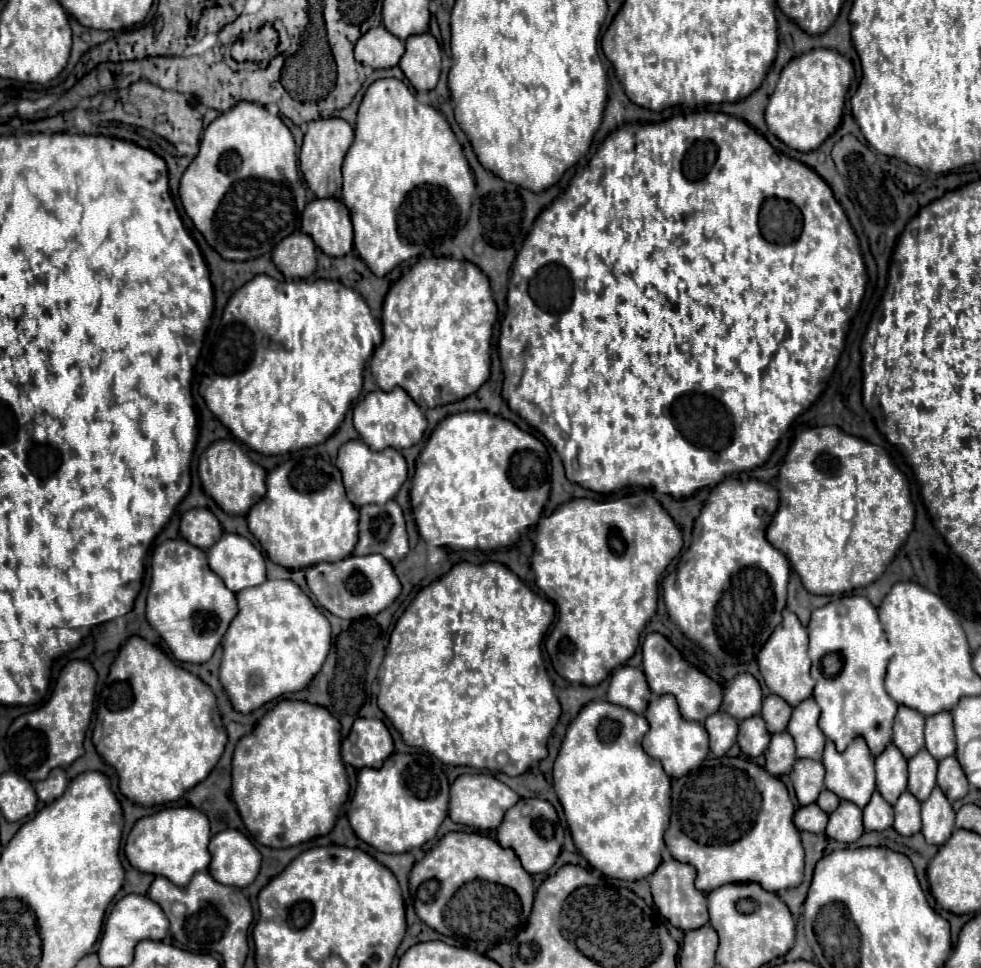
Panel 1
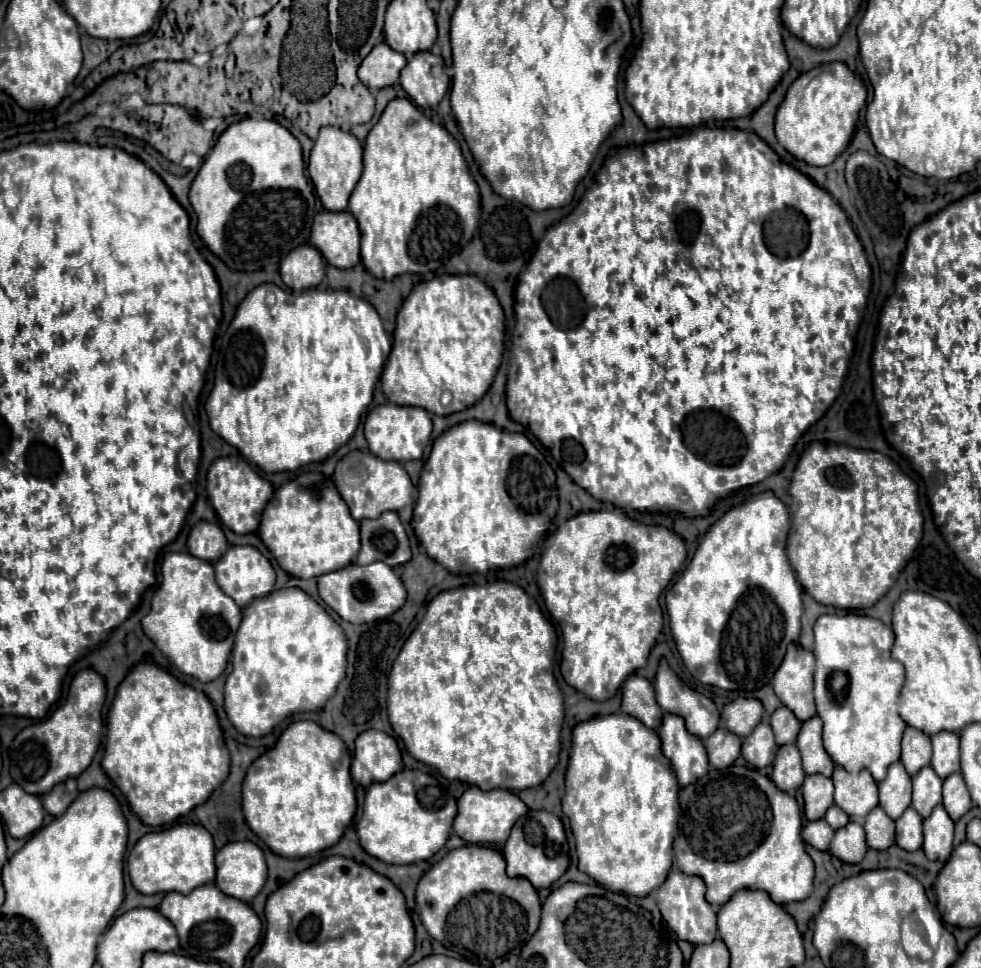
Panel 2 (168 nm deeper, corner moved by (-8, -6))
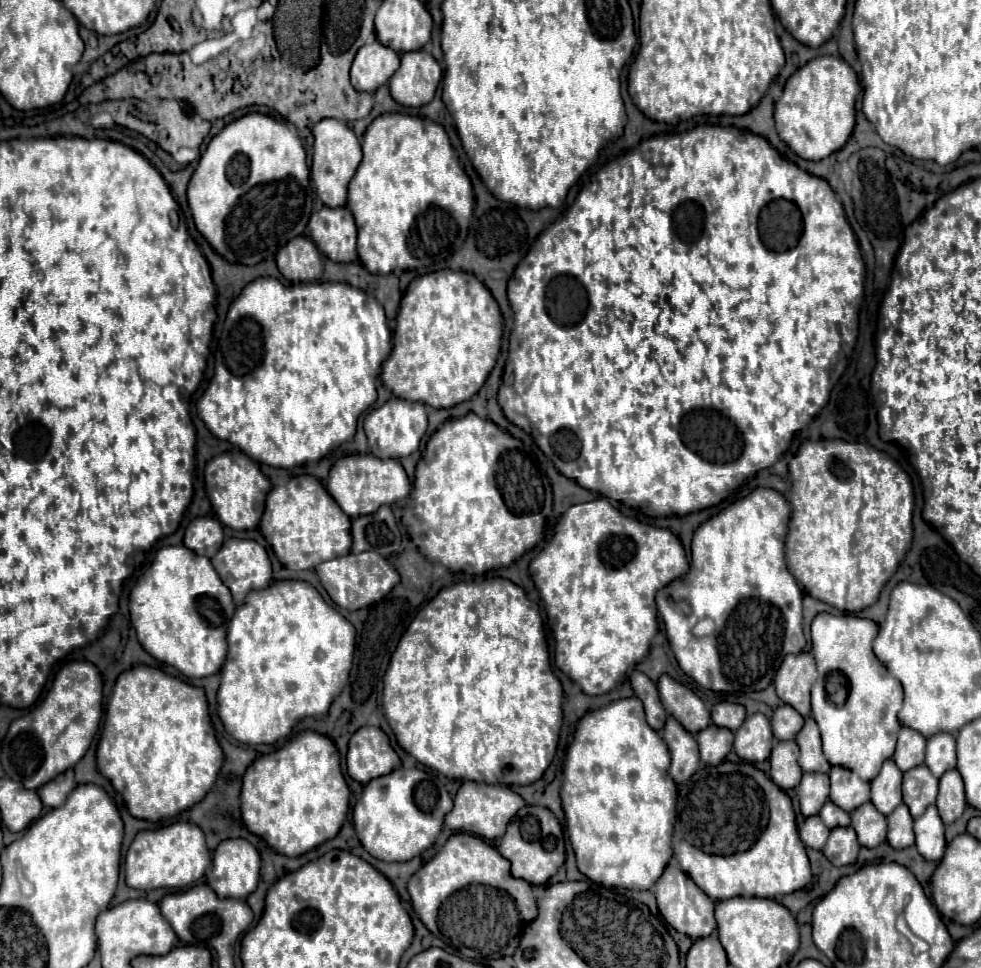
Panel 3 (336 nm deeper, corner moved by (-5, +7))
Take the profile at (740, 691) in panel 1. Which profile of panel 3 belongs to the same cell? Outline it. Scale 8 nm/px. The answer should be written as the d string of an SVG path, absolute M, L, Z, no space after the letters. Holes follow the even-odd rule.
M717 703L711 709L711 721L713 725L725 727L735 733L735 729L739 729L739 725L745 721L745 709L735 703Z

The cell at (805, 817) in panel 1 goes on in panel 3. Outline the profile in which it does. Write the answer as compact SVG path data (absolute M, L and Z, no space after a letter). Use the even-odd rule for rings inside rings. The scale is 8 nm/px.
M815 815L815 817L807 817L803 821L803 825L799 827L799 837L801 841L811 847L811 849L823 849L827 837L829 837L829 829L823 825L821 817Z

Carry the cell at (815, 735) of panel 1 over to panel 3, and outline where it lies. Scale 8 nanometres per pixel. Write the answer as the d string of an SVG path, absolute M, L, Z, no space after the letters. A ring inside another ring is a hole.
M809 717L805 719L803 729L799 731L799 735L795 737L799 749L801 749L801 757L799 757L799 767L807 773L829 773L831 765L827 763L827 759L823 757L821 751L821 737L819 737L819 727L815 725L815 721Z

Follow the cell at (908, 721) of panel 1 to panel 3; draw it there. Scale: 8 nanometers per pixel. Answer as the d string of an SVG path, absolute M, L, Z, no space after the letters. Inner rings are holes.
M903 727L899 731L897 749L893 755L895 765L901 771L909 771L909 769L921 765L923 757L925 757L925 737L919 737L919 733L915 733L913 729Z

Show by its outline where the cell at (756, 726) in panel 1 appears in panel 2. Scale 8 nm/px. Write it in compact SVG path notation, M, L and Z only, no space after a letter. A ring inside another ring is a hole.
M760 722L752 734L742 740L742 756L756 768L764 768L774 760L778 744L774 742L772 728Z

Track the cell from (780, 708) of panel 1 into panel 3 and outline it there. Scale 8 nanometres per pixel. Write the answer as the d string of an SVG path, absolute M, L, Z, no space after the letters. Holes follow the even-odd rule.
M781 705L779 709L775 709L773 719L771 719L775 739L779 739L779 741L795 739L795 735L803 727L803 723L805 723L803 717L795 709L791 709L791 705Z

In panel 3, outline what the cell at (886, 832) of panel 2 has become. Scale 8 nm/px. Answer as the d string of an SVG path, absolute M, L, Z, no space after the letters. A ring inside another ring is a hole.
M865 803L851 813L851 827L857 831L859 843L869 849L883 843L887 835L887 821L871 803Z

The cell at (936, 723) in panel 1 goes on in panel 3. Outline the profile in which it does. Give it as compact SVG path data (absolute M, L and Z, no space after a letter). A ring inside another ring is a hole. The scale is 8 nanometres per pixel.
M929 737L927 739L927 753L925 753L925 765L931 769L935 777L941 777L945 771L955 769L955 737Z

